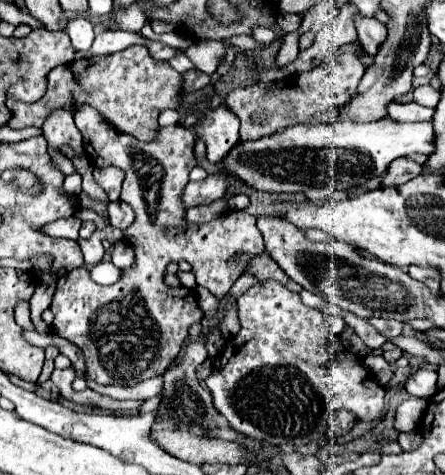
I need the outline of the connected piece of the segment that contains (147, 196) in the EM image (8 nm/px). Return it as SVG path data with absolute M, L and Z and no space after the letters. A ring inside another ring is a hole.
M81 107L75 115L75 125L83 133L83 143L89 143L93 149L93 159L91 163L95 167L109 167L115 165L125 171L123 187L121 187L121 201L129 203L135 211L135 223L125 229L125 241L133 245L135 249L135 265L131 269L123 271L121 281L115 285L97 285L91 279L89 269L81 267L75 269L73 273L61 277L57 281L55 297L51 303L51 311L55 315L53 321L53 331L61 335L63 339L75 343L81 347L81 353L87 361L87 375L99 383L99 385L135 385L145 379L163 375L163 371L173 363L173 359L179 355L185 339L189 337L189 329L193 323L203 319L203 309L199 307L197 299L193 297L193 291L189 289L171 289L163 283L163 273L165 267L171 261L187 261L193 267L197 285L209 289L215 297L221 297L229 291L229 287L235 283L235 279L243 273L247 267L249 259L253 255L259 255L265 251L263 247L263 237L261 231L255 225L255 217L233 209L223 215L223 219L215 219L205 225L187 225L183 221L185 207L179 201L179 195L183 187L189 183L189 171L197 165L193 157L193 145L195 145L195 135L185 129L183 125L171 125L171 127L161 127L157 129L155 139L141 143L139 139L133 139L133 135L123 135L113 131L113 127L107 127L105 121L99 119L97 111L93 107ZM169 225L173 227L171 231L163 231L163 227ZM233 253L233 269L229 263L229 257Z

